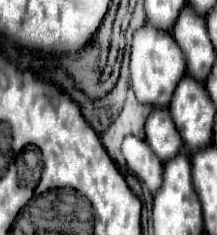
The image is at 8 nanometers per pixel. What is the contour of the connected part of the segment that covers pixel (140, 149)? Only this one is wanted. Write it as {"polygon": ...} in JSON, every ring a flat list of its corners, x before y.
{"polygon":[[127,135,121,151,125,157,128,170,133,175,137,175,137,178,151,193,155,193,159,189,159,183,161,183,163,163,151,151,151,147,147,147,147,141,139,139,135,135]]}

